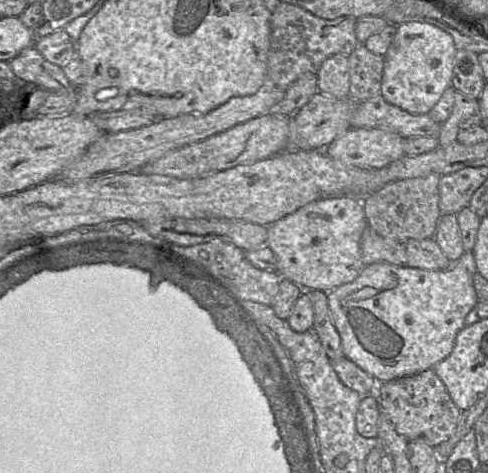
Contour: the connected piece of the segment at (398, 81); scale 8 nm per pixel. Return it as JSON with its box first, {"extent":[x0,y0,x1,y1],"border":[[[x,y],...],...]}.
{"extent":[382,22,457,114],"border":[[[407,22],[397,26],[395,37],[384,55],[382,97],[390,104],[412,114],[428,114],[451,86],[457,49],[450,34],[423,22]]]}

